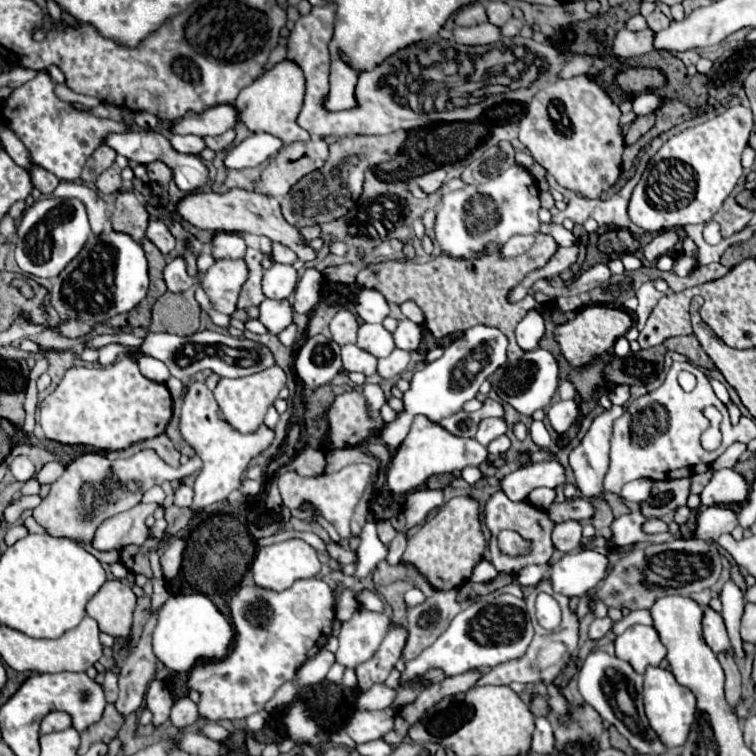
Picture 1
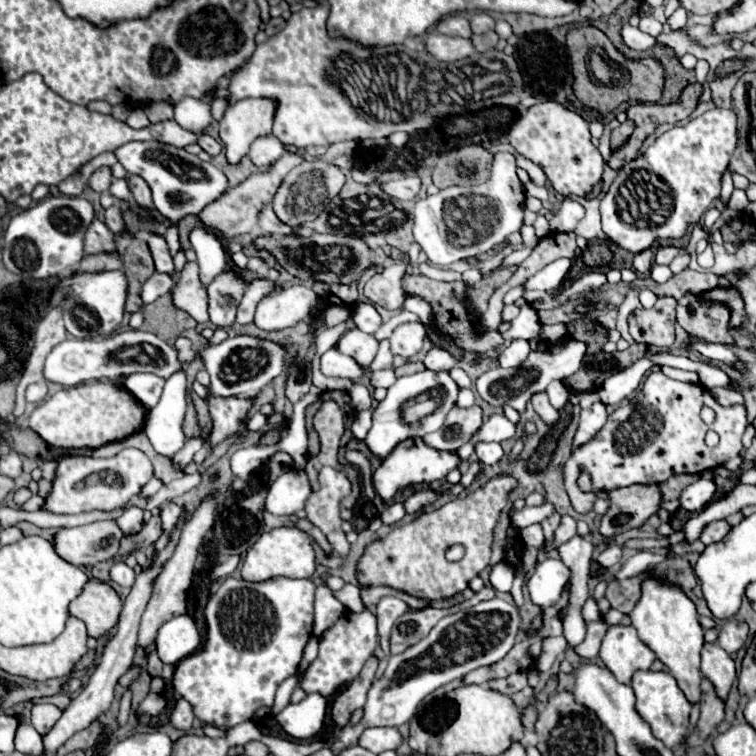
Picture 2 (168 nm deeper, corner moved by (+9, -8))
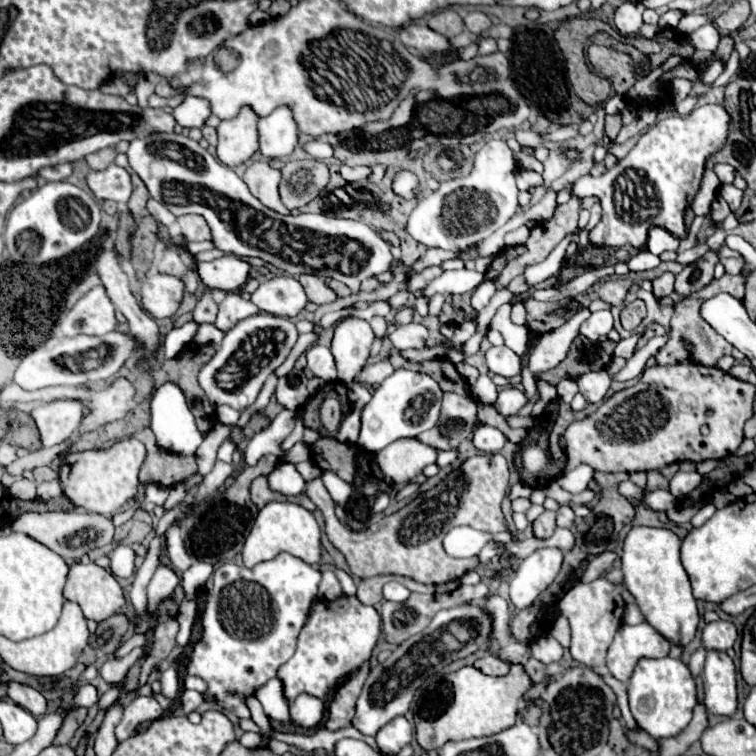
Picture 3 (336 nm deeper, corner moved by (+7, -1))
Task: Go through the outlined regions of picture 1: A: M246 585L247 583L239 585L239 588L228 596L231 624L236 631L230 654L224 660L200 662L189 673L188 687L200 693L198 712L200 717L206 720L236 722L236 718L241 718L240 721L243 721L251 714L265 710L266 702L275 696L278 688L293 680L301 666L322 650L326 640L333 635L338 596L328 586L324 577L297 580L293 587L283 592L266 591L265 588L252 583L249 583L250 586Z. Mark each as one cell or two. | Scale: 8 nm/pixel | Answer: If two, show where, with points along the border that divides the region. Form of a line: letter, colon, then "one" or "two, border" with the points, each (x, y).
A: one

